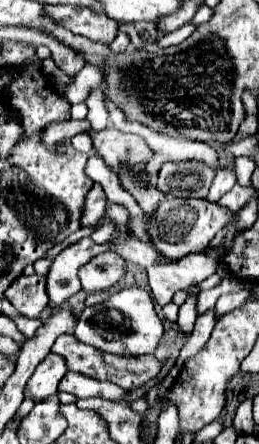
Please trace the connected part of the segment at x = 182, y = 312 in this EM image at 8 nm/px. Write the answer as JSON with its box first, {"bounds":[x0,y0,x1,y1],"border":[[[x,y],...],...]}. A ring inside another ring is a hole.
{"bounds":[177,296,197,334],"border":[[[193,296],[193,298],[189,298],[189,300],[179,308],[179,320],[177,320],[177,324],[179,324],[181,332],[185,332],[185,334],[189,334],[189,332],[193,330],[193,324],[195,324],[195,320],[197,320],[195,300],[197,300],[197,298]]]}

